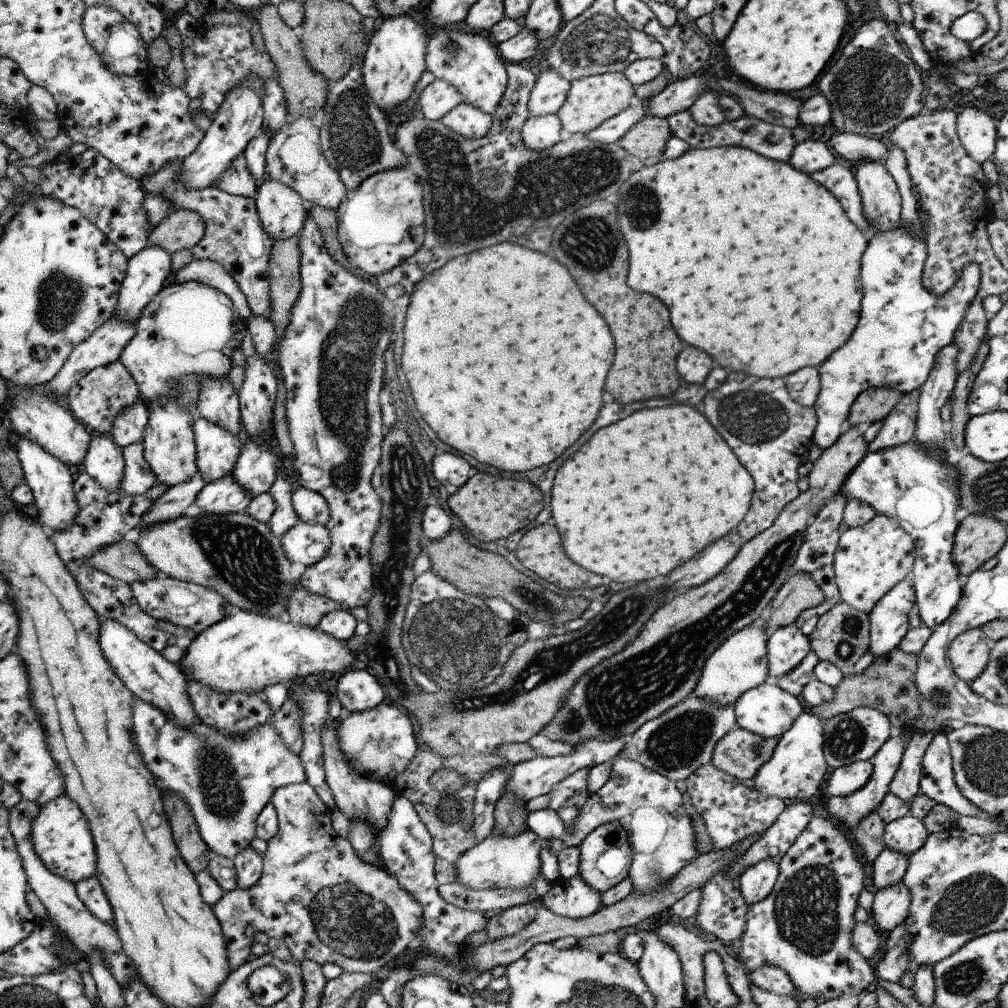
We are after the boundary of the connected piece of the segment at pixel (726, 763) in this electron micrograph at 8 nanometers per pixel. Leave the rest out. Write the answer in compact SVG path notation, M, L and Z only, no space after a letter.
M742 727L727 732L713 750L711 763L737 780L753 778L776 750L778 739L763 737Z

